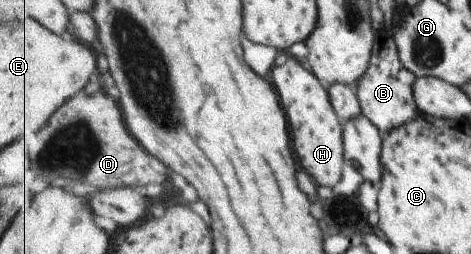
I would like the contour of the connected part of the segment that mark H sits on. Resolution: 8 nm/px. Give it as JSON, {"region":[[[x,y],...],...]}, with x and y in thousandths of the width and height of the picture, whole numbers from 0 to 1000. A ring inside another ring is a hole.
{"region":[[[607,213],[577,280],[582,335],[599,374],[599,406],[607,406],[607,445],[616,453],[616,492],[624,500],[624,587],[633,594],[633,626],[641,657],[679,720],[709,736],[735,650],[732,555],[726,484],[718,476],[715,437],[701,406],[699,358],[662,276],[645,272],[628,228]]]}

